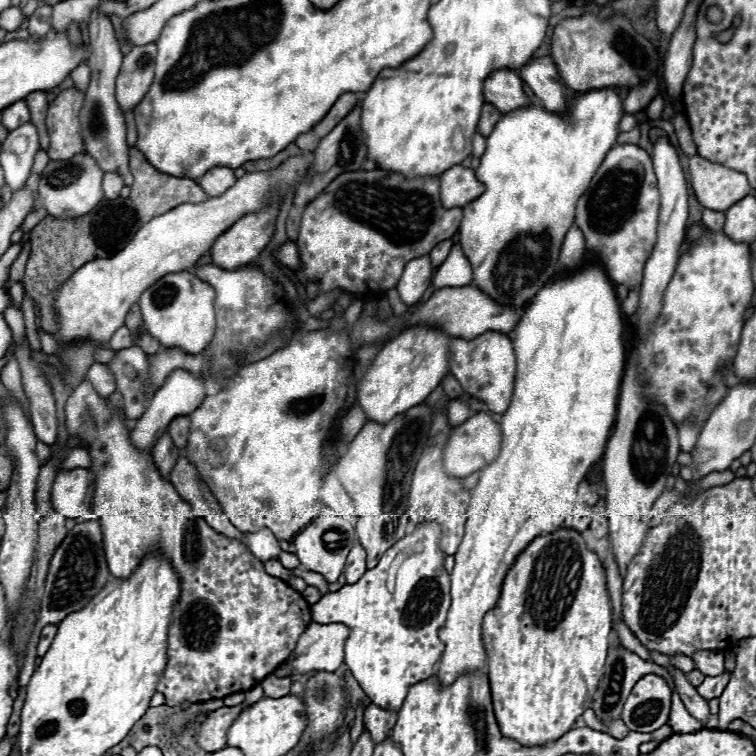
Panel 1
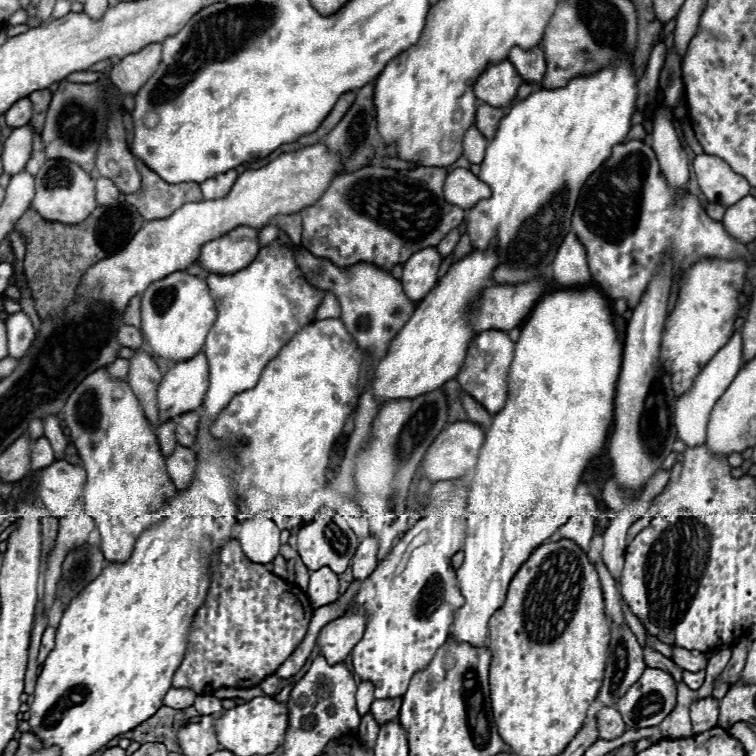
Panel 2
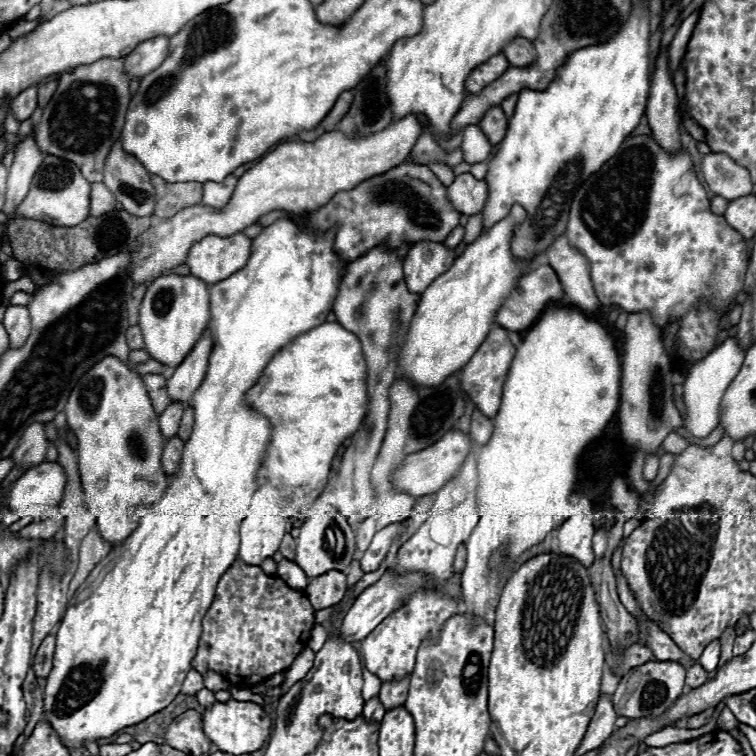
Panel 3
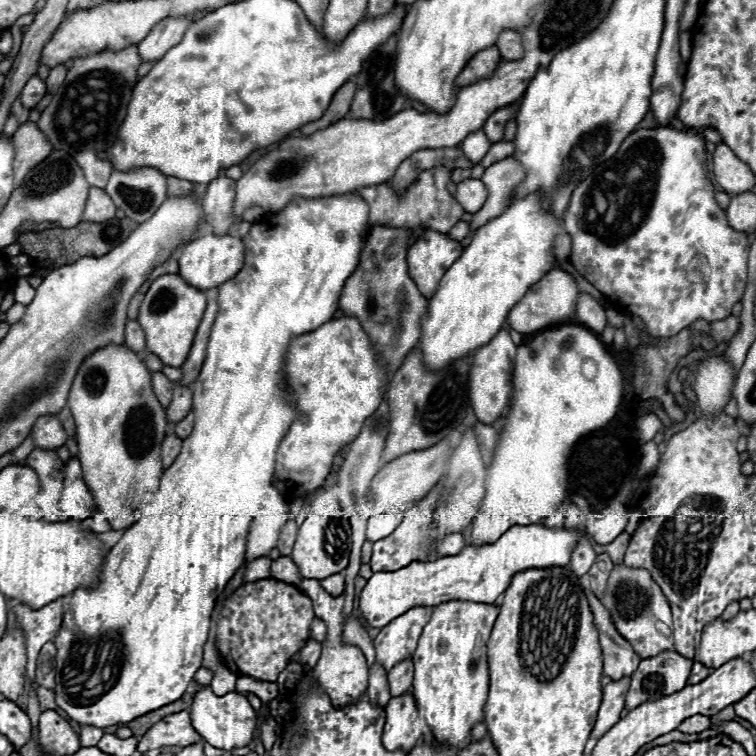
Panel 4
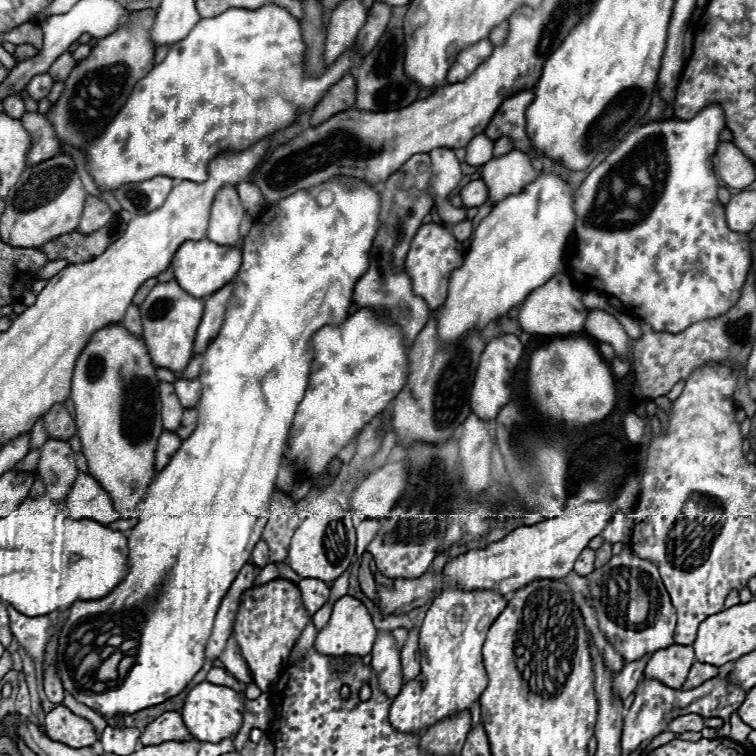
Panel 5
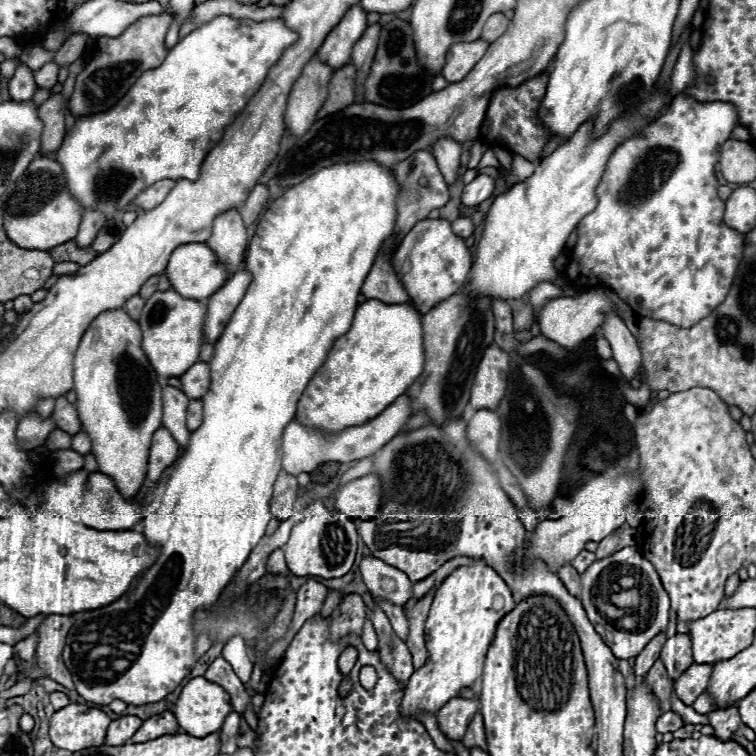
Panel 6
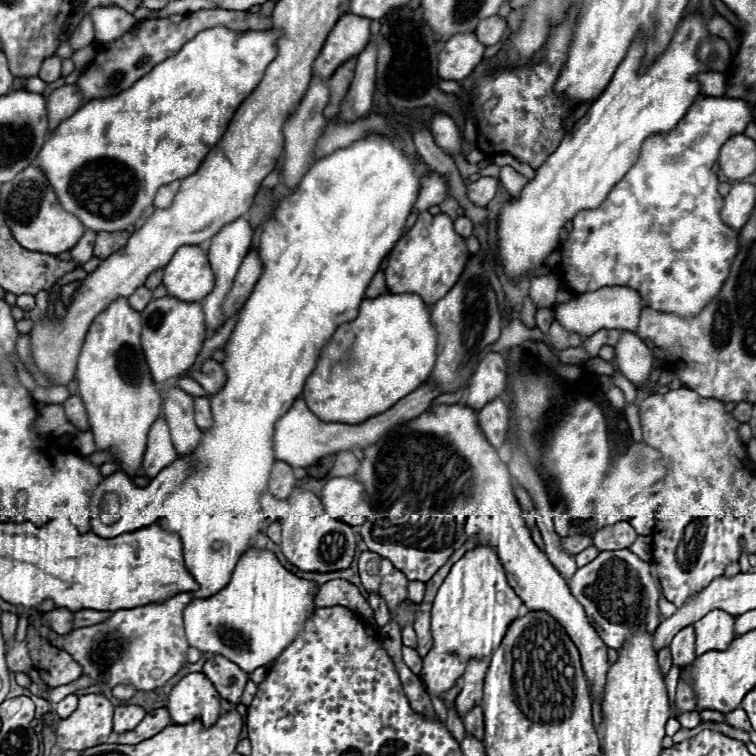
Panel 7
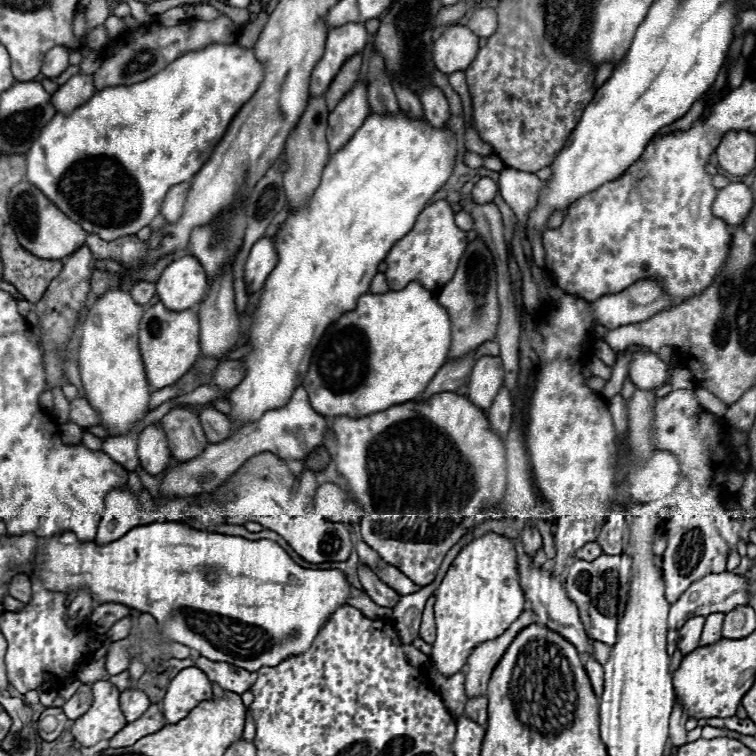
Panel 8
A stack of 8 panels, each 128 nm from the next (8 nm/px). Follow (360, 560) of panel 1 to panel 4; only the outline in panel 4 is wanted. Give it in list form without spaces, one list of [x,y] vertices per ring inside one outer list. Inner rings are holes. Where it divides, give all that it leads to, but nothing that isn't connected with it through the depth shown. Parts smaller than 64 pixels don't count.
[[[440,480],[436,484],[436,488],[432,488],[432,492],[424,500],[420,500],[412,510],[406,512],[402,524],[390,536],[374,542],[372,560],[370,560],[372,572],[394,572],[394,570],[408,566],[410,562],[424,562],[428,558],[428,548],[430,548],[430,540],[432,540],[432,534],[430,534],[432,522],[430,520],[432,520],[432,512],[436,510],[436,504],[440,504],[442,488],[444,488],[444,480]]]

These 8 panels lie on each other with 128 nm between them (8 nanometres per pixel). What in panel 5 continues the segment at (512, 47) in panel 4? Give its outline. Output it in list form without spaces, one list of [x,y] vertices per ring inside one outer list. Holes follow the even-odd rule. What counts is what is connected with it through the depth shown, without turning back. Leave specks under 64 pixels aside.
[[[508,22],[498,24],[498,26],[490,32],[490,36],[488,36],[488,40],[490,40],[494,46],[502,46],[502,44],[506,42],[506,38],[508,38]]]

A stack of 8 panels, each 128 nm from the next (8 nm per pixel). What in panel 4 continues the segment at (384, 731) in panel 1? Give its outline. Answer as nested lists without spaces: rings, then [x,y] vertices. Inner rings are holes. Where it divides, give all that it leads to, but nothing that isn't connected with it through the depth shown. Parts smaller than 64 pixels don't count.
[[[404,660],[400,662],[396,668],[392,668],[388,672],[388,688],[390,688],[390,696],[404,696],[406,692],[410,692],[412,686],[412,676],[414,676],[414,668],[412,668],[412,660]]]

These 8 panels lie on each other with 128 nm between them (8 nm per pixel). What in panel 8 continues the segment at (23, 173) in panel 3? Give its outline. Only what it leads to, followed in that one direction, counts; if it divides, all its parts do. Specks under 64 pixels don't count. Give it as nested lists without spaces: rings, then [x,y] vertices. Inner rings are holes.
[[[76,74],[52,94],[52,104],[54,104],[56,112],[68,114],[74,108],[82,106],[86,100],[90,100],[94,96],[94,92],[96,90],[94,90],[94,84],[92,84],[92,76]]]

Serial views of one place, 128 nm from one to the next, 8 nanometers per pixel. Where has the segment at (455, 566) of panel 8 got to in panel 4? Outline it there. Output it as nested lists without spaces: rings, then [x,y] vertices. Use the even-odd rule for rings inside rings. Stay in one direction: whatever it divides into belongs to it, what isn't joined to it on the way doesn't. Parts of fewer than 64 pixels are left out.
[[[444,602],[438,604],[430,616],[430,622],[424,626],[424,632],[418,640],[418,648],[412,656],[414,660],[414,682],[412,682],[412,694],[398,696],[396,700],[390,700],[386,710],[386,724],[382,732],[382,744],[388,752],[410,752],[418,740],[422,738],[426,744],[444,744],[444,746],[454,746],[462,750],[472,742],[470,730],[474,724],[484,720],[484,704],[488,698],[488,638],[494,628],[498,616],[498,606],[490,604],[476,604],[476,602]]]

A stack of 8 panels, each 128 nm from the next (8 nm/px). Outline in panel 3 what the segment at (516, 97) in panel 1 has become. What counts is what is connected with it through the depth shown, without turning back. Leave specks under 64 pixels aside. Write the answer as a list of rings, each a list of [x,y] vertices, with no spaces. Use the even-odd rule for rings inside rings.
[[[496,54],[492,56],[488,62],[480,64],[466,80],[466,90],[470,94],[480,94],[488,84],[492,84],[494,80],[498,80],[506,70],[510,68],[508,60],[504,54]]]

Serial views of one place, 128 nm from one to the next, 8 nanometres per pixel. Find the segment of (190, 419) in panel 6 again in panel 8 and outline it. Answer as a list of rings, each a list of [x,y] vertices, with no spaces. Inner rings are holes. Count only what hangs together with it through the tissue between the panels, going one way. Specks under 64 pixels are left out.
[[[204,408],[200,412],[200,422],[202,422],[202,428],[204,428],[208,442],[212,442],[212,444],[218,444],[232,434],[228,418],[214,408]]]

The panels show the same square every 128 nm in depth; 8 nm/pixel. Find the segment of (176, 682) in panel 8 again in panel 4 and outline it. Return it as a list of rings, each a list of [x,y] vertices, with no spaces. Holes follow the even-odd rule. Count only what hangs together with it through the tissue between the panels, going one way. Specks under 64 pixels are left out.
[[[208,688],[200,690],[194,698],[194,704],[190,706],[190,718],[192,718],[192,726],[196,728],[196,732],[208,744],[212,744],[214,748],[220,748],[220,750],[242,748],[242,746],[248,746],[256,738],[256,728],[258,728],[256,710],[252,708],[252,704],[248,702],[246,696],[236,694],[236,692],[216,696]]]

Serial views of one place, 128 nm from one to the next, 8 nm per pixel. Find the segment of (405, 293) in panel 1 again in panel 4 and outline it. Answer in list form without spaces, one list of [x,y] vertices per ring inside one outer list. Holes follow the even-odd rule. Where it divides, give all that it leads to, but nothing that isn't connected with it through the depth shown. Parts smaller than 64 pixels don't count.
[[[426,230],[422,238],[408,248],[408,274],[426,298],[436,292],[440,276],[444,276],[444,272],[460,258],[460,252],[460,242],[432,230]]]

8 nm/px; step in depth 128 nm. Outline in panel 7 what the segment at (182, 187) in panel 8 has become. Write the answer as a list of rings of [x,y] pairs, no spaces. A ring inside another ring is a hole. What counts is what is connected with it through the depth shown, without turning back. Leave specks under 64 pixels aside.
[[[178,180],[162,186],[162,188],[156,192],[156,196],[154,196],[154,206],[156,206],[156,208],[168,208],[168,204],[172,204],[178,188],[180,188],[180,182],[178,182]]]

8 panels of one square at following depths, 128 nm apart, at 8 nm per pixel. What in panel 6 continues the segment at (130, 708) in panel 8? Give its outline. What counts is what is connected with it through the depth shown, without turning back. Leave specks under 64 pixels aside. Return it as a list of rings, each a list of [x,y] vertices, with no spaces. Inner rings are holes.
[[[120,716],[118,720],[112,720],[106,732],[106,744],[108,746],[128,744],[140,726],[142,726],[142,720],[136,716]]]

